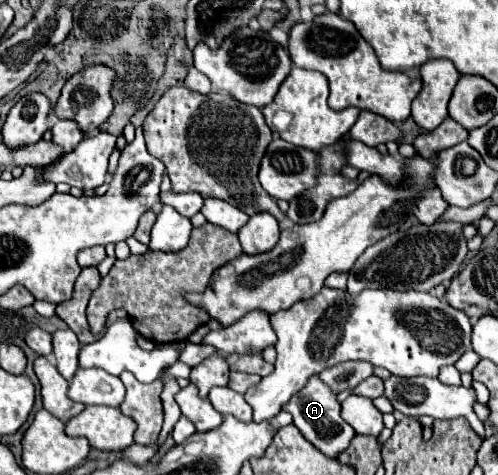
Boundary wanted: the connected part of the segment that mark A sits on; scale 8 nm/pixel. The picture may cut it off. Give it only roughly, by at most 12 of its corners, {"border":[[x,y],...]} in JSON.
{"border":[[318,374],[282,406],[326,456],[356,436]]}

